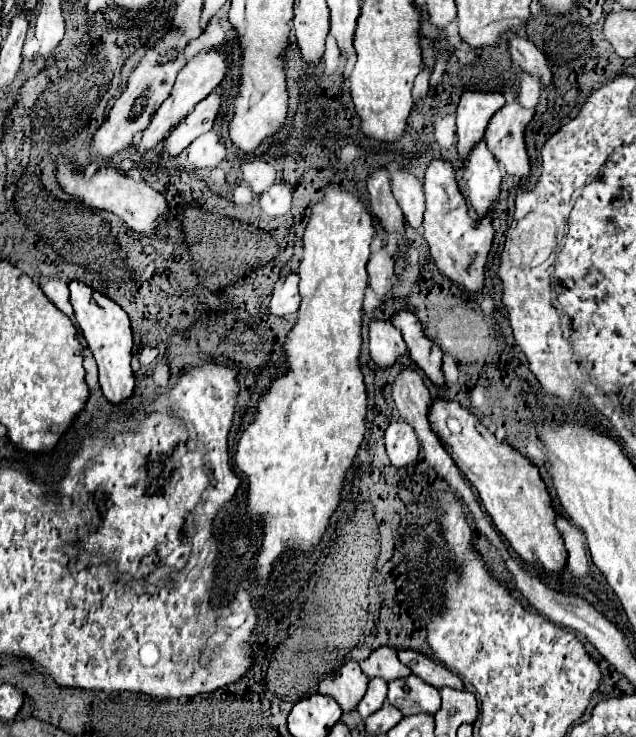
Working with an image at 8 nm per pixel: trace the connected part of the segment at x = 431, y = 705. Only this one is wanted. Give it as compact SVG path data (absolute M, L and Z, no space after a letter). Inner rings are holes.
M412 674L408 678L388 682L388 702L404 716L420 712L436 714L440 710L440 692Z

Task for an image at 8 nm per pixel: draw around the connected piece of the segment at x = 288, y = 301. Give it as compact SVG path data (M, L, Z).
M290 274L284 282L276 284L268 310L270 314L278 316L278 318L286 318L298 312L300 306L300 294L298 294L298 276Z

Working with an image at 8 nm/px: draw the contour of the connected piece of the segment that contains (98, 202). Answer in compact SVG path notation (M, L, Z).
M58 160L58 182L62 184L64 192L68 192L68 194L72 194L72 196L76 196L80 200L84 200L88 206L114 212L116 216L120 216L138 234L156 236L158 226L162 222L168 222L170 206L168 206L166 198L160 192L152 190L146 182L128 178L128 176L120 174L116 168L102 168L102 170L98 170L94 174L92 182L86 182L84 174L76 172L74 166L70 164L70 160Z

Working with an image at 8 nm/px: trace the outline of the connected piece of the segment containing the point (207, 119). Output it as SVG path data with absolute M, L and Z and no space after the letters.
M214 90L208 98L204 98L200 104L196 104L196 108L168 134L168 138L164 140L164 150L160 154L174 158L190 142L194 142L198 136L208 132L216 118L218 106L220 106L220 90Z

